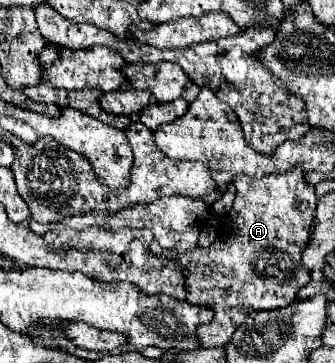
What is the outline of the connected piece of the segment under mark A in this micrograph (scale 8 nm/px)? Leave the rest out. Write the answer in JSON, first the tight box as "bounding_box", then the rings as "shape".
{"bounding_box":[178,167,316,347],"shape":[[[294,167],[286,173],[266,175],[262,179],[236,175],[232,181],[236,187],[236,199],[232,213],[226,223],[218,229],[216,241],[210,247],[196,247],[190,253],[178,255],[178,263],[186,277],[186,301],[208,307],[214,313],[214,319],[206,325],[200,325],[200,347],[224,347],[234,335],[236,327],[244,323],[246,315],[252,311],[270,311],[276,307],[286,307],[294,301],[298,289],[310,281],[308,269],[302,265],[302,251],[312,235],[312,219],[316,213],[316,195],[314,187],[304,181],[302,169]]]}

